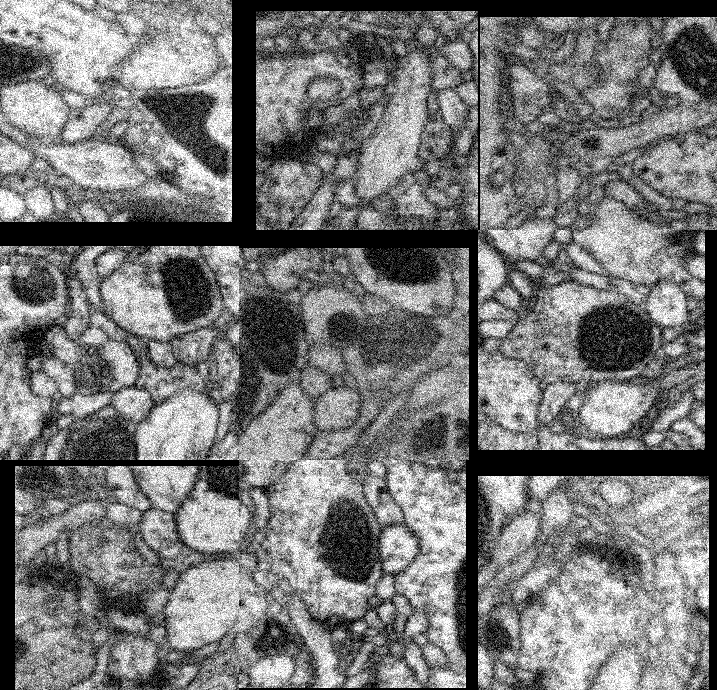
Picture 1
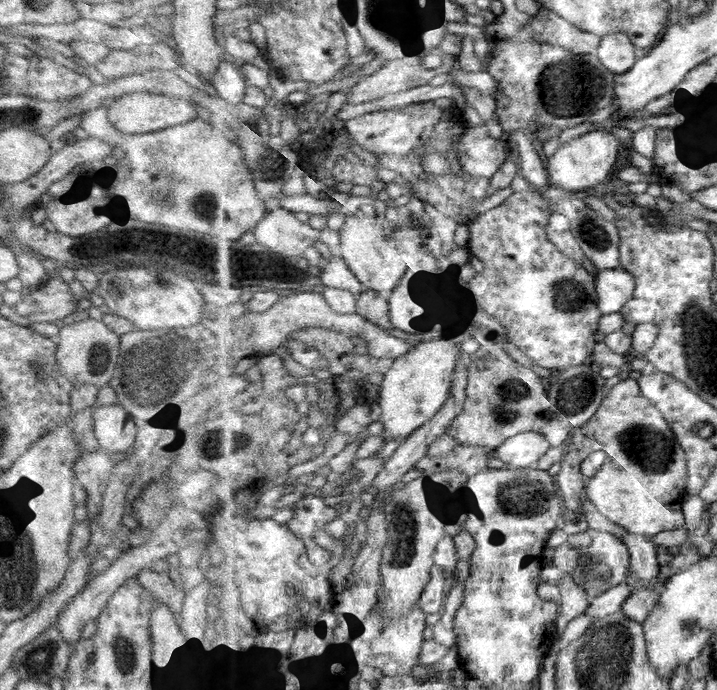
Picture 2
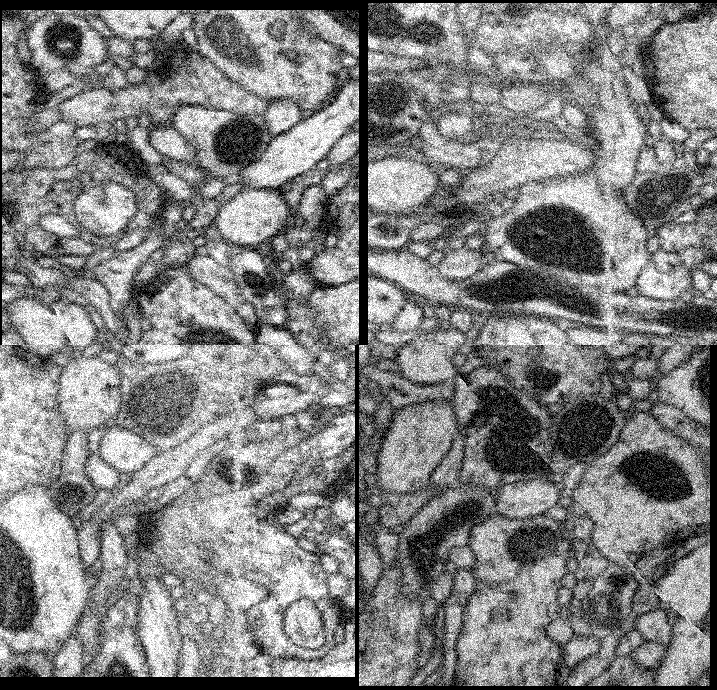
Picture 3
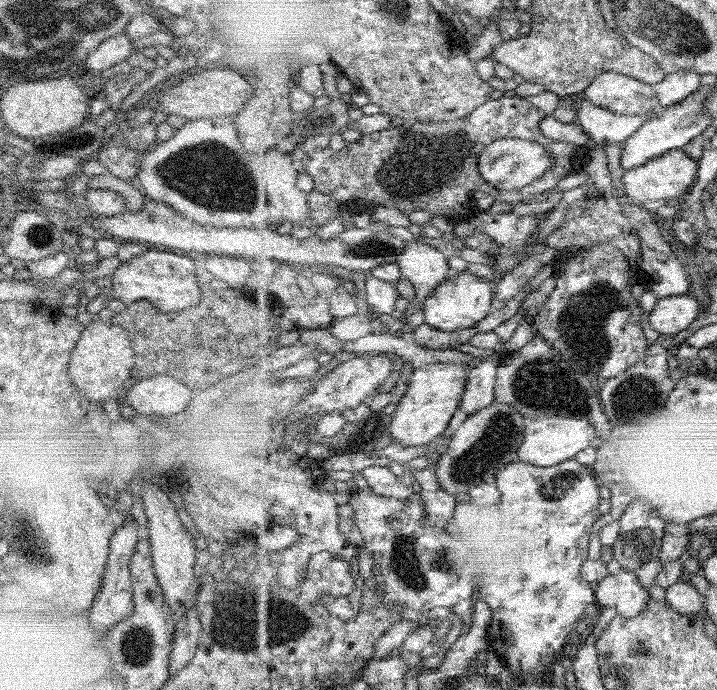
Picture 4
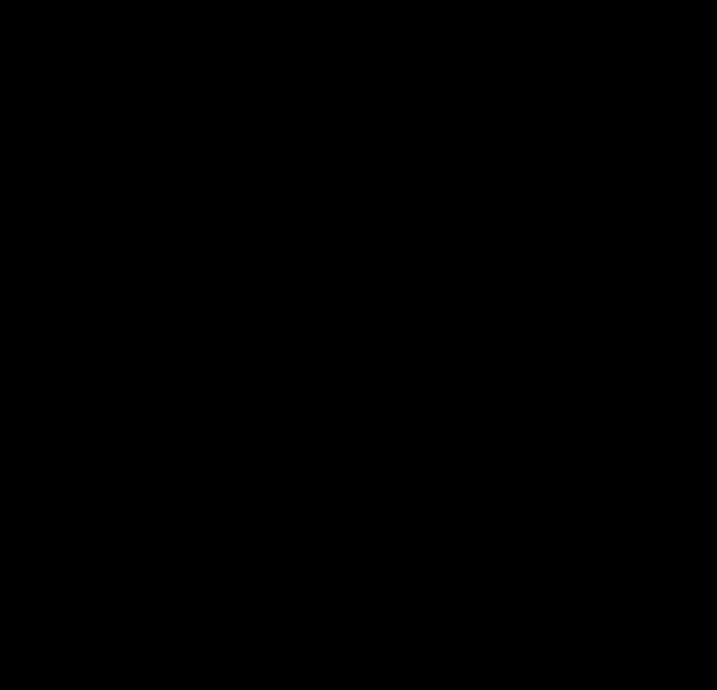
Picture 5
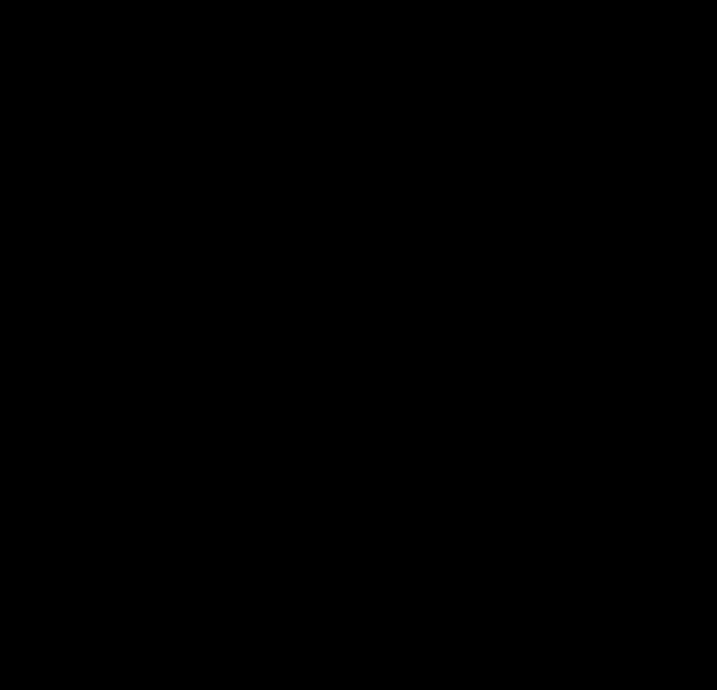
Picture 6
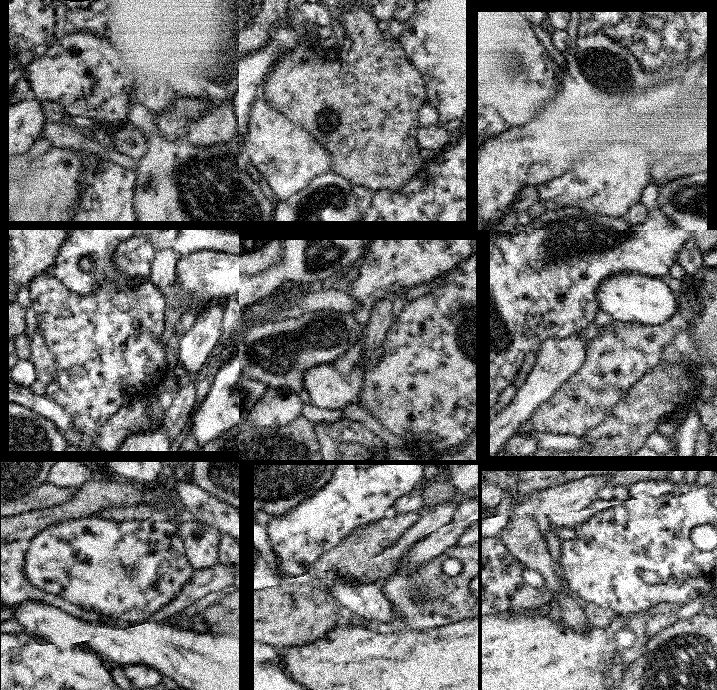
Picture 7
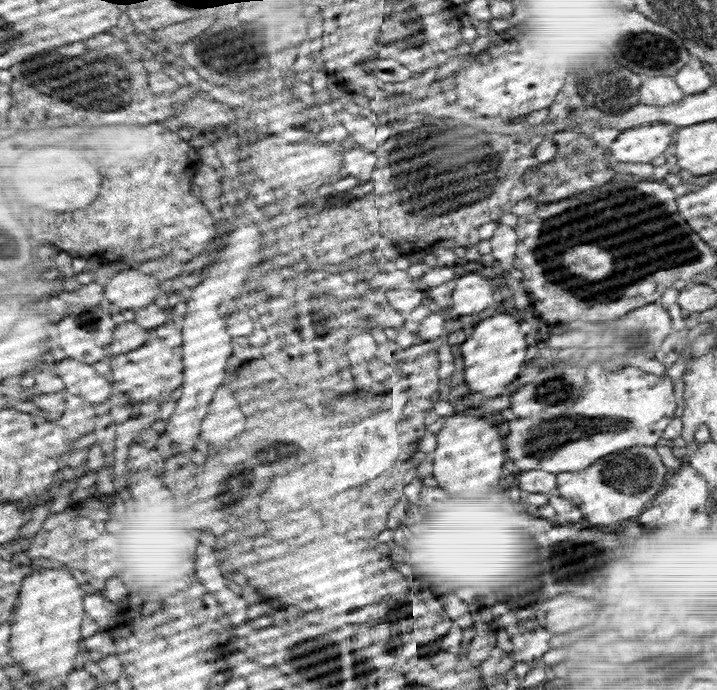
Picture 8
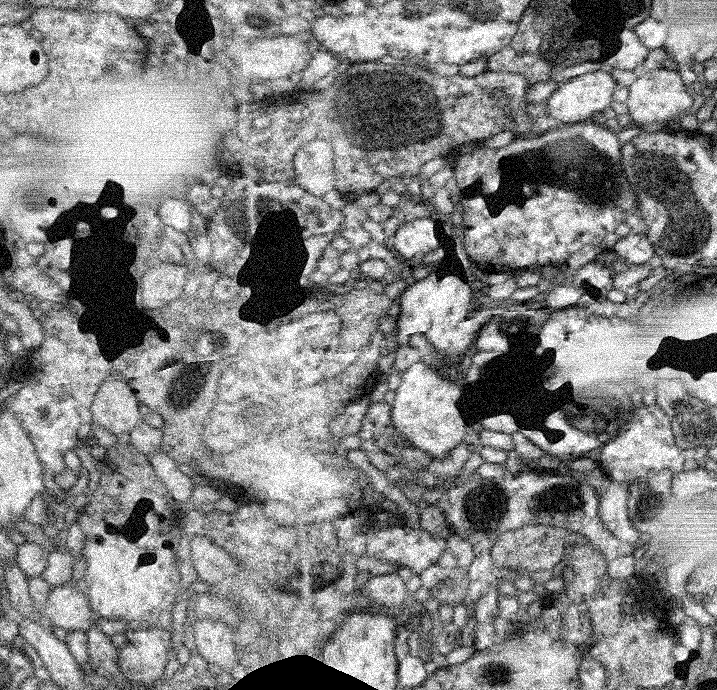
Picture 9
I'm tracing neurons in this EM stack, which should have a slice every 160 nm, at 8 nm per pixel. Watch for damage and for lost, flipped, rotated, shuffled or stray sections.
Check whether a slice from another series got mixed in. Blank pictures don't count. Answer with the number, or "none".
7

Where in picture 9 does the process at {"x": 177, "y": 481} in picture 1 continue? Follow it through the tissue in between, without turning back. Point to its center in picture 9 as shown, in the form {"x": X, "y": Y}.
{"x": 421, "y": 237}

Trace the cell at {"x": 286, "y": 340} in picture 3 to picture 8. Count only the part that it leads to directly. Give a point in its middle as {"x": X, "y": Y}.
{"x": 699, "y": 298}

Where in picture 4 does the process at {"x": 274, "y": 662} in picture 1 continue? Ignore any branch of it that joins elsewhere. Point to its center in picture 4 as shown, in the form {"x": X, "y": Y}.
{"x": 553, "y": 440}

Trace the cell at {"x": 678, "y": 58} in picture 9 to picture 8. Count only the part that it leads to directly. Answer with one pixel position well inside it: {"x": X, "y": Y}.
{"x": 691, "y": 16}

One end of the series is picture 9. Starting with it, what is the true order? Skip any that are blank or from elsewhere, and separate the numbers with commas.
9, 8, 4, 3, 2, 1

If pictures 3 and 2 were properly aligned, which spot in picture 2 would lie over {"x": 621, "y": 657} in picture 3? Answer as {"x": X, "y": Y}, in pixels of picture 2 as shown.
{"x": 619, "y": 611}

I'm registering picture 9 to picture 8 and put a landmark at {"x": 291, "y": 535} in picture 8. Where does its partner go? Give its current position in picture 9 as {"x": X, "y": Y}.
{"x": 254, "y": 424}

